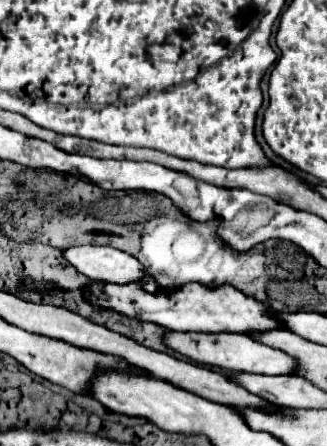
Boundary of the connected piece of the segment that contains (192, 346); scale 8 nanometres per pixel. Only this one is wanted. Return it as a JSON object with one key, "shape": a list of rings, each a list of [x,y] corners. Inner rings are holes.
{"shape":[[[167,330],[167,348],[207,366],[217,366],[223,370],[239,370],[239,372],[253,372],[253,374],[293,374],[295,360],[287,356],[281,350],[263,346],[249,338],[247,334],[229,334],[229,332],[217,332],[217,334],[207,334],[207,332],[173,332]]]}

